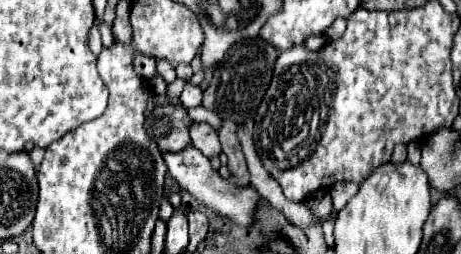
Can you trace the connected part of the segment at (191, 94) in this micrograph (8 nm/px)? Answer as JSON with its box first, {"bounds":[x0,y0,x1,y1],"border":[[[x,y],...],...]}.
{"bounds":[181,84,203,106],"border":[[[185,84],[185,90],[181,92],[181,104],[183,106],[201,106],[201,98],[203,98],[203,90],[199,86],[193,84]]]}

